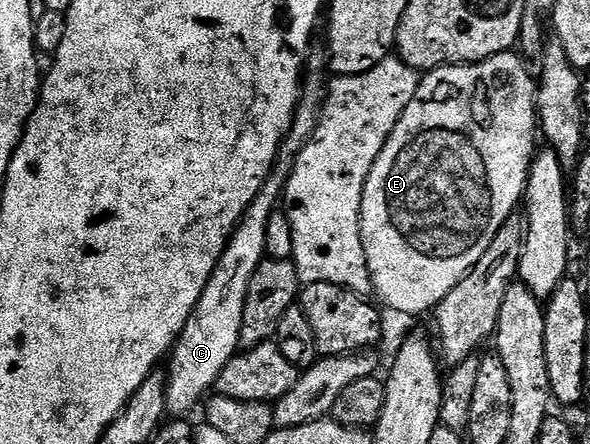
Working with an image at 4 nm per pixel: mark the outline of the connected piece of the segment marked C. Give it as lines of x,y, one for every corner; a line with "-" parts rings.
312,55
307,58
306,69
300,104
296,106
296,114
288,137
284,140
280,156
276,159
276,168
256,196
256,204
244,212
244,218
233,229
228,245
218,259
218,267
214,267
214,275
210,275
206,291
202,291
202,299
198,299
198,307
194,307
170,354
172,374
169,372
166,377
168,391
166,403
167,412
173,418
180,419
188,415
184,413
190,412
200,400
201,404
213,392
218,375
222,375
222,367
226,367
226,363
230,363
230,359
236,356
240,349
246,291
250,287
250,279
254,279
254,271
258,271
261,261
266,257
264,248
268,245
268,220
272,217
272,208
275,207
276,201
278,205
281,200
284,185
288,181
288,176
292,174
292,162
310,139
320,118
320,106
326,92
326,77
320,72
325,72
326,65
321,58
319,61

